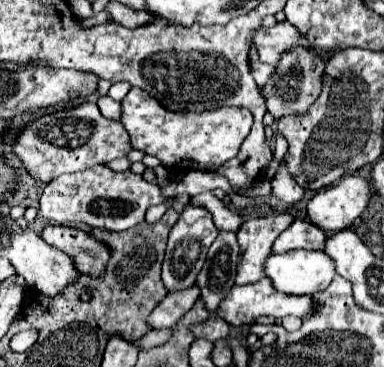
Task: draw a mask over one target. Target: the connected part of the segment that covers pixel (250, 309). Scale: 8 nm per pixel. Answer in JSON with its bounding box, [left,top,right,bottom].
[219,278,321,326]

